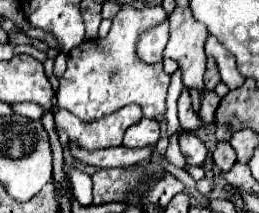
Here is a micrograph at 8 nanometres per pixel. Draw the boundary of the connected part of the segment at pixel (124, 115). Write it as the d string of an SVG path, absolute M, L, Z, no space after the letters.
M129 104L95 122L83 122L67 110L57 110L53 112L53 116L55 116L57 134L65 132L71 144L91 152L91 150L119 146L125 128L141 120L141 108L135 104Z

